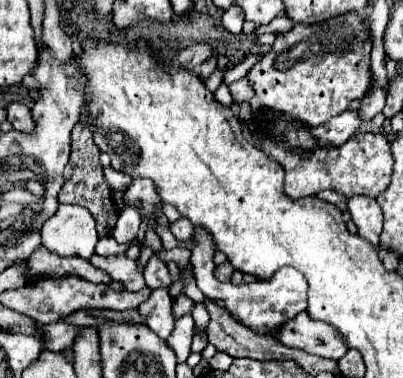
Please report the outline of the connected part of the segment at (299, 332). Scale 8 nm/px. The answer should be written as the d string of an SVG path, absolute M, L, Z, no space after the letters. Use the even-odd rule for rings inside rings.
M306 311L298 313L286 325L278 327L272 337L286 347L296 347L334 361L338 361L348 351L346 339L342 339L342 335L332 325L314 321Z

